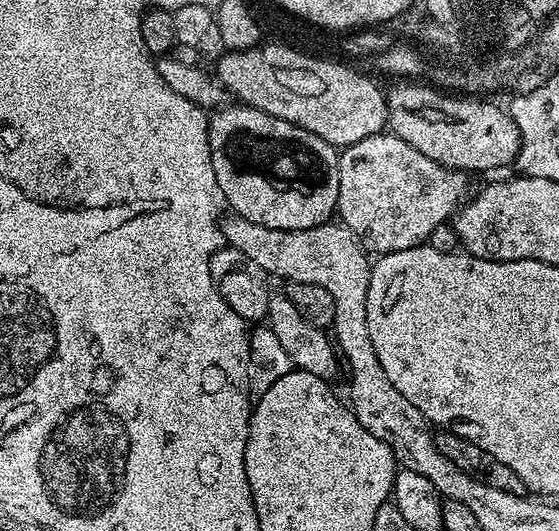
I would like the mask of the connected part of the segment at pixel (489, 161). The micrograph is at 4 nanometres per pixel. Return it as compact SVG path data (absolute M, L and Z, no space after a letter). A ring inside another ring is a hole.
M432 85L425 86L397 86L387 94L389 104L388 129L397 138L407 140L411 148L423 152L427 160L435 160L435 164L446 166L449 170L470 172L469 170L501 170L504 166L512 167L517 161L517 153L521 147L521 133L515 120L504 109L501 110L493 102L481 102L477 96L454 97L453 107L449 111L441 110L440 89Z

